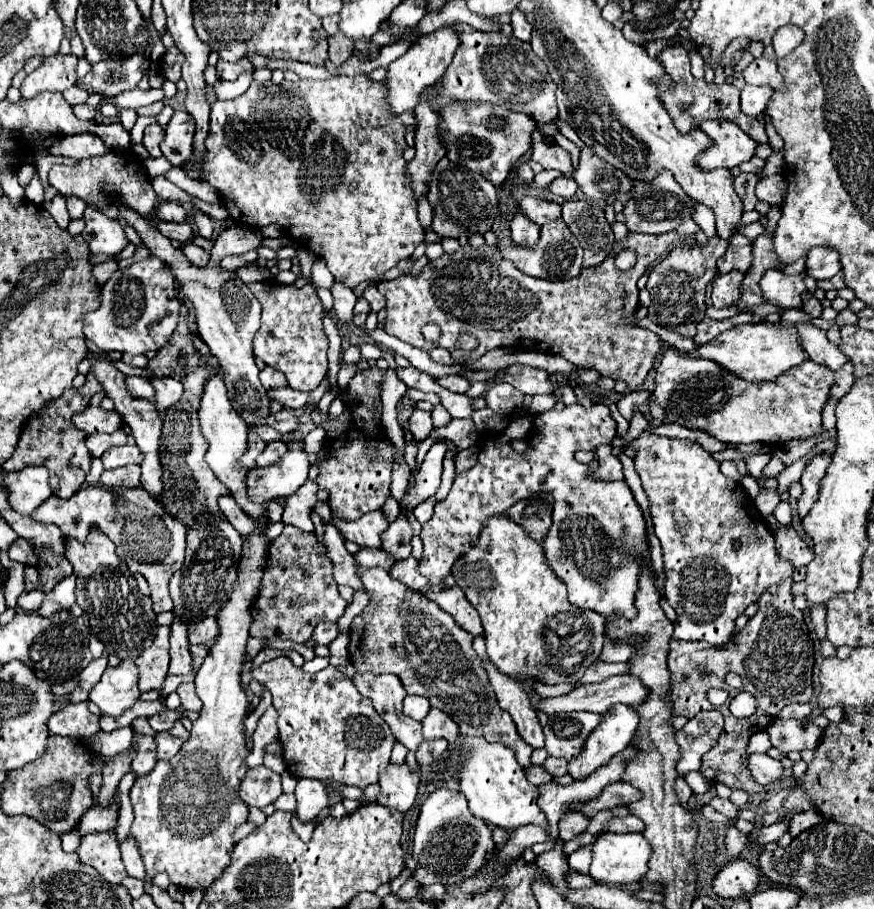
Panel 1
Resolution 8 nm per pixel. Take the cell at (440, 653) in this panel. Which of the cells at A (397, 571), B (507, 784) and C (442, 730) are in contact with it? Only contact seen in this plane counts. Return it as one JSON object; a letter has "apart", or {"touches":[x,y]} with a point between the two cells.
{"A":{"touches":[404,583]},"B":{"touches":[497,742]},"C":{"touches":[448,716]}}

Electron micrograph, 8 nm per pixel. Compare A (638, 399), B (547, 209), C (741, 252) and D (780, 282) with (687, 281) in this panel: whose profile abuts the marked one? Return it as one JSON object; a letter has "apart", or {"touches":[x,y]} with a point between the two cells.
{"A":"apart","B":"apart","C":{"touches":[722,256]},"D":"apart"}

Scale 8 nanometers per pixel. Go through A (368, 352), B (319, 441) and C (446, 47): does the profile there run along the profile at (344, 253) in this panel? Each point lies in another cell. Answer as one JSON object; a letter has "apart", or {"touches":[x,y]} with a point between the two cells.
{"A":"apart","B":"apart","C":{"touches":[390,105]}}

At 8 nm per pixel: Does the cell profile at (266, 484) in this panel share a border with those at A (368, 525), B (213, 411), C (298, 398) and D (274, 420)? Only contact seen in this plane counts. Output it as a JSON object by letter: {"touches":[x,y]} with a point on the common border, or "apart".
{"A":"apart","B":{"touches":[247,494]},"C":"apart","D":"apart"}

